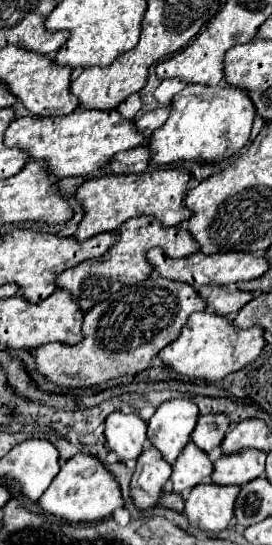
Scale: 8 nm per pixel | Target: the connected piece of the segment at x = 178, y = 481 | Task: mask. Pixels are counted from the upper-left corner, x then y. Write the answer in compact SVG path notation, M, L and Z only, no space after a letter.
M192 441L182 449L172 471L172 491L186 495L192 487L204 483L212 475L212 461Z

